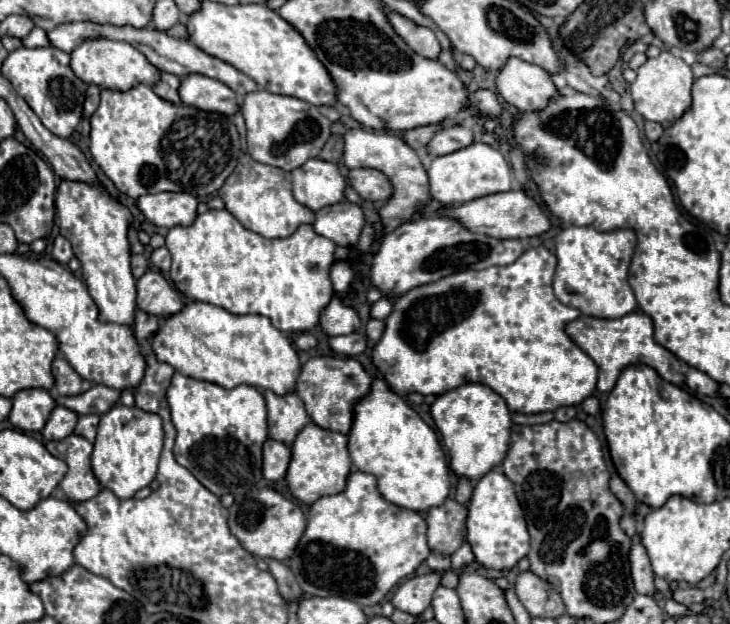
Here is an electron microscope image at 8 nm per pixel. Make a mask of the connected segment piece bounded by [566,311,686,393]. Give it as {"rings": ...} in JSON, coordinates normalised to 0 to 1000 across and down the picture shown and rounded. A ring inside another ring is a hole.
{"rings":[[[871,498],[871,502],[855,505],[849,511],[819,511],[819,508],[797,505],[795,511],[784,514],[775,530],[786,543],[786,550],[800,566],[805,566],[814,575],[814,582],[819,585],[822,598],[819,598],[816,623],[822,630],[836,630],[836,623],[841,623],[841,617],[844,617],[849,595],[855,588],[871,585],[871,582],[882,582],[882,585],[893,588],[910,611],[915,611],[921,617],[937,617],[940,614],[934,582],[915,559],[910,559],[907,553],[901,553],[896,546],[893,511],[885,502]]]}

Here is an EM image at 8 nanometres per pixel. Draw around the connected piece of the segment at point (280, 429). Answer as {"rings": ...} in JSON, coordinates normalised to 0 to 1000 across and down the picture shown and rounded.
{"rings":[[[362,627],[362,636],[367,652],[367,697],[397,716],[403,700],[425,678],[414,639],[405,630],[381,636],[373,627]]]}

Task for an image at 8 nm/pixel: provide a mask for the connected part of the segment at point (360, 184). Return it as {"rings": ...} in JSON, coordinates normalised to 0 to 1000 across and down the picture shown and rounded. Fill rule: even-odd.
{"rings":[[[482,271],[477,290],[499,322],[529,322],[537,313],[534,290],[521,274]]]}

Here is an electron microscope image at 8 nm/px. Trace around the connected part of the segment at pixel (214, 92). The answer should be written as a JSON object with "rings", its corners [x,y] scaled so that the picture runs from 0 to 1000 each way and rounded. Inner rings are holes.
{"rings":[[[274,117],[255,120],[247,130],[244,152],[252,168],[277,178],[299,178],[312,188],[326,178],[326,165],[329,165],[329,155],[312,136]]]}

